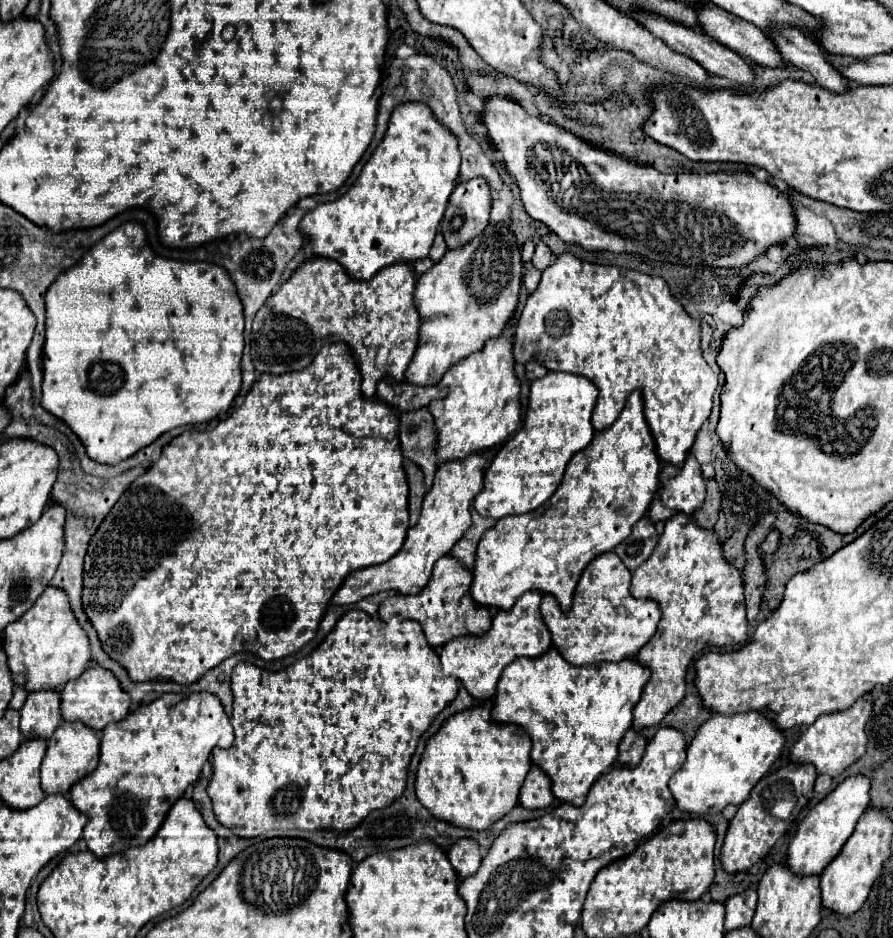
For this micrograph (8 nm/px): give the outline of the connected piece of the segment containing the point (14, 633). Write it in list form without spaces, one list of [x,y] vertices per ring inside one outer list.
[[[50,586],[20,620],[4,628],[4,652],[8,654],[14,682],[26,690],[60,690],[68,680],[78,678],[92,660],[88,634],[76,620],[68,596]]]

